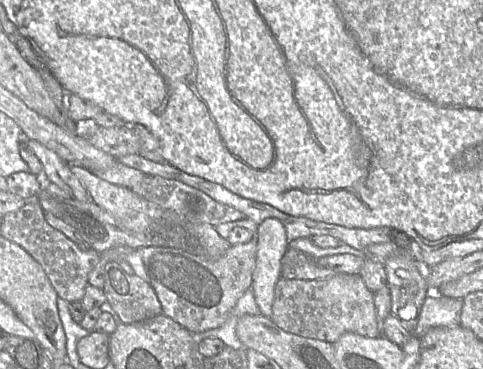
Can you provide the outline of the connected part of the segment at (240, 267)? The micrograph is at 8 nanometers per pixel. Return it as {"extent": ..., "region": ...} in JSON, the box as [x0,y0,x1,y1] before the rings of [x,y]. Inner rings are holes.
{"extent":[139,241,257,333],"region":[[[257,241],[236,244],[218,258],[206,258],[167,247],[143,247],[139,253],[162,307],[162,314],[191,333],[201,333],[223,325],[239,298],[252,288]]]}

